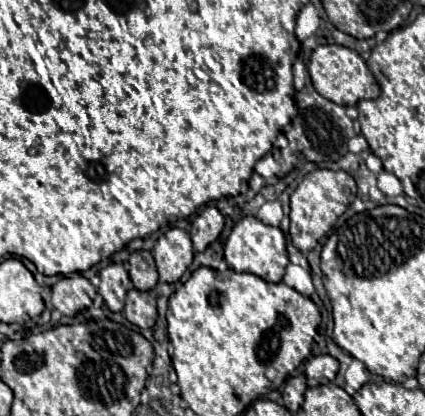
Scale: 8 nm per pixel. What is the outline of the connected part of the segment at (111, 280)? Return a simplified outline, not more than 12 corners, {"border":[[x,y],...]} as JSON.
{"border":[[122,264],[99,271],[99,293],[113,313],[123,311],[131,289]]}

